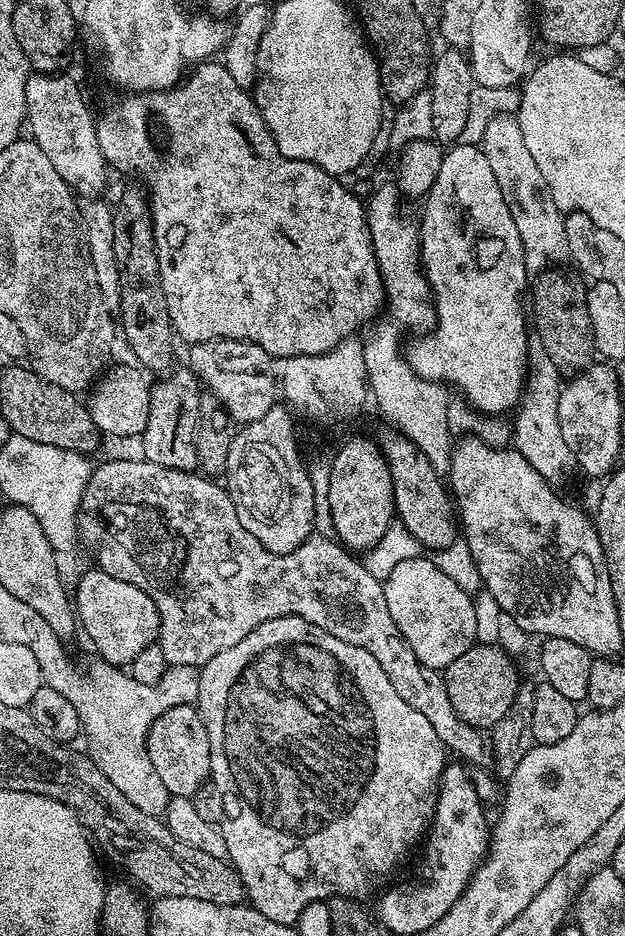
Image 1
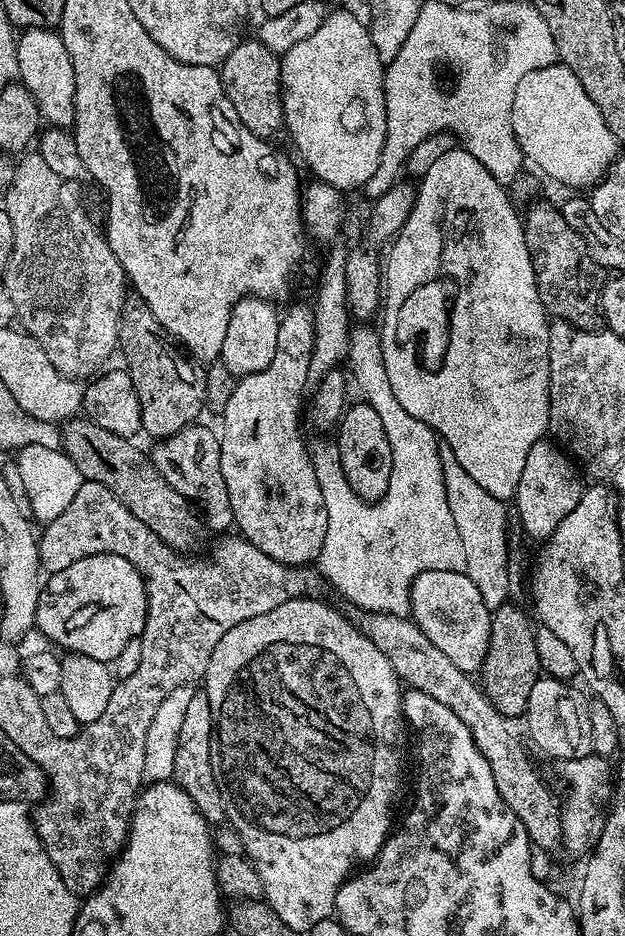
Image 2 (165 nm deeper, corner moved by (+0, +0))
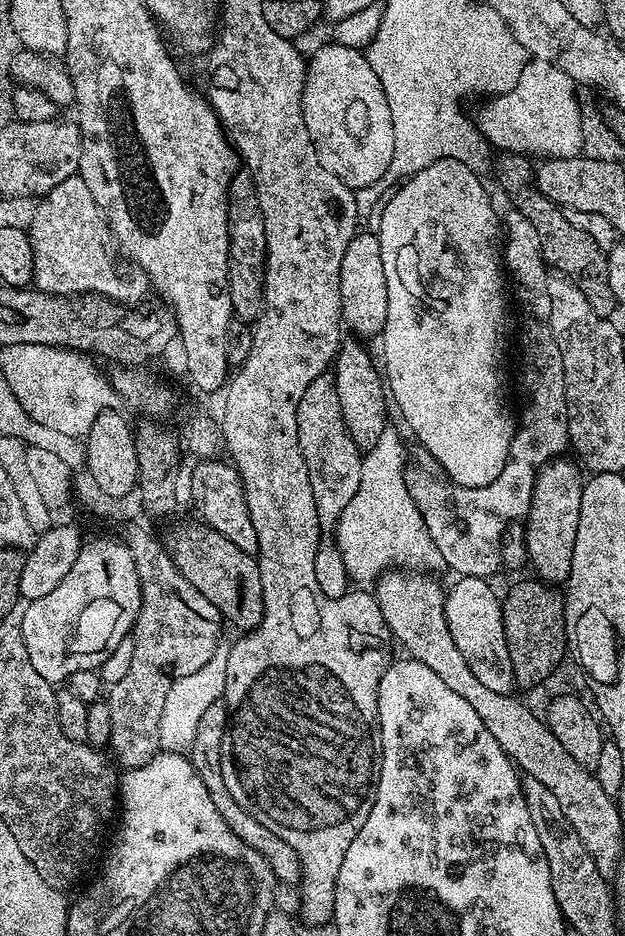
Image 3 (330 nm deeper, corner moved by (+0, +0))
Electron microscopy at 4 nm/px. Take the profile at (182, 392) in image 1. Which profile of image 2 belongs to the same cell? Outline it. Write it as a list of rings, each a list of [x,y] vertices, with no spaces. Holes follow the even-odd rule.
[[[196,422],[172,436],[157,439],[154,444],[156,449],[151,449],[150,455],[158,474],[162,474],[162,478],[166,478],[166,482],[170,482],[170,486],[174,486],[178,494],[186,497],[189,505],[199,509],[205,525],[211,531],[213,528],[220,532],[216,534],[224,534],[233,527],[234,521],[230,494],[226,490],[226,478],[222,478],[220,437],[215,431],[212,433],[210,429],[203,428],[201,424]]]

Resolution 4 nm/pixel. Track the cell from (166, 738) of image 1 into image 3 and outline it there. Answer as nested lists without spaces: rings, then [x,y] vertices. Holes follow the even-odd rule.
[[[217,702],[206,706],[202,718],[198,721],[198,732],[194,734],[194,746],[190,753],[194,770],[198,774],[198,778],[202,778],[202,786],[206,786],[206,790],[210,790],[214,810],[218,810],[218,814],[222,816],[222,822],[246,846],[250,846],[250,850],[256,850],[266,860],[272,868],[273,877],[281,885],[299,885],[300,863],[296,852],[286,846],[286,842],[282,842],[282,838],[278,838],[278,834],[270,834],[270,830],[266,830],[266,826],[262,826],[262,822],[258,822],[258,818],[246,814],[246,810],[242,810],[242,806],[238,806],[238,802],[234,802],[234,798],[230,798],[230,790],[226,790],[226,782],[222,782],[222,738],[224,737],[224,731],[228,729],[229,719],[230,713],[223,703]]]

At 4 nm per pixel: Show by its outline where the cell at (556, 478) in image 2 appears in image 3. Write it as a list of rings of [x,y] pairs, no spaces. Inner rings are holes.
[[[556,457],[539,469],[536,473],[530,510],[524,519],[526,552],[537,571],[537,577],[544,583],[562,584],[569,576],[574,541],[578,532],[584,481],[578,472],[579,467],[574,462],[573,464],[568,458]]]

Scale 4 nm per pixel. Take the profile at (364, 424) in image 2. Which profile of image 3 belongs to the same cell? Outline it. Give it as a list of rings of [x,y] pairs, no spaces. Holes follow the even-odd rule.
[[[348,338],[336,351],[334,375],[338,392],[339,405],[342,408],[342,419],[354,445],[361,450],[371,450],[382,430],[390,424],[390,396],[386,391],[386,380],[381,369],[372,365],[372,356],[363,348],[361,341]]]

